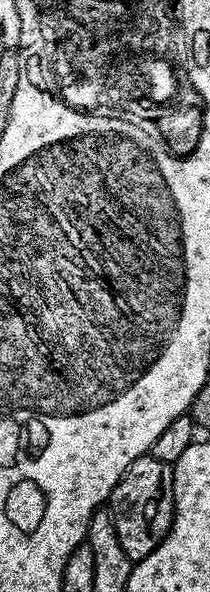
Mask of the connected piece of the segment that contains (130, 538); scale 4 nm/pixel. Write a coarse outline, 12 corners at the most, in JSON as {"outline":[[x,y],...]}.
{"outline":[[135,459],[111,493],[126,557],[154,553],[174,517],[171,466]]}

